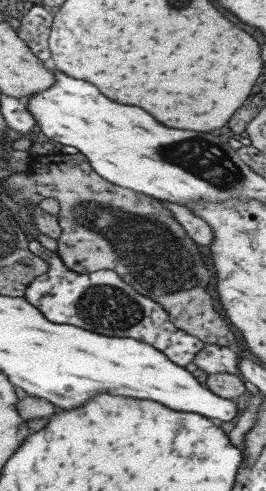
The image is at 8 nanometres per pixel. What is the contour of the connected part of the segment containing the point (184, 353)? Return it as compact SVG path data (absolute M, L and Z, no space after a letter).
M37 240L30 242L36 256L44 259L50 270L28 286L25 298L42 309L54 323L67 323L110 338L134 337L163 351L180 367L194 363L207 343L183 331L172 323L166 308L156 300L143 296L112 268L103 268L91 274L72 271L63 263L57 251L50 251Z

